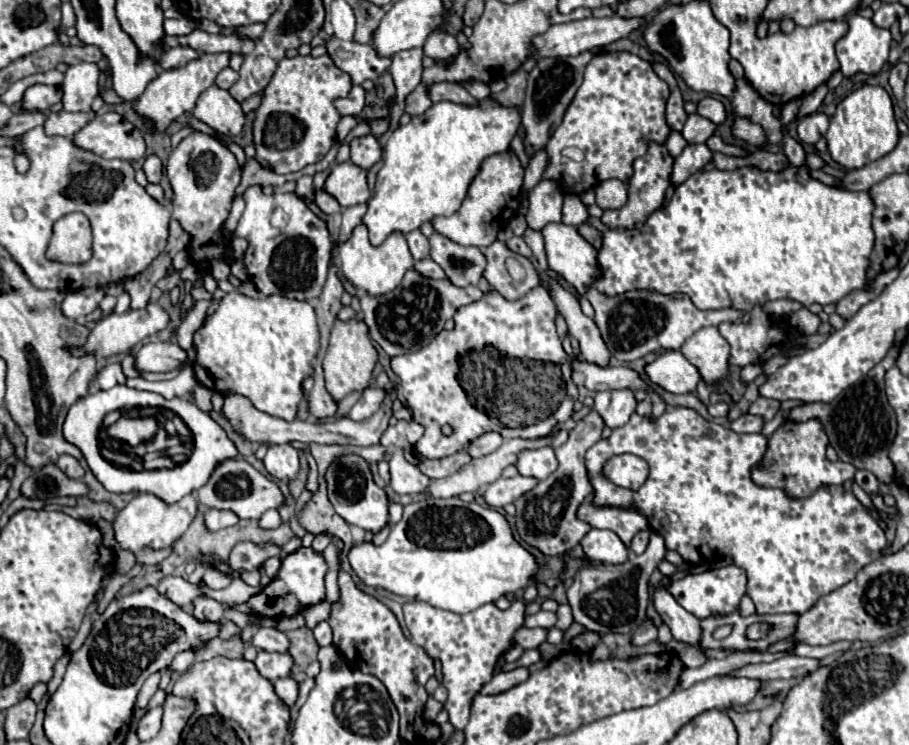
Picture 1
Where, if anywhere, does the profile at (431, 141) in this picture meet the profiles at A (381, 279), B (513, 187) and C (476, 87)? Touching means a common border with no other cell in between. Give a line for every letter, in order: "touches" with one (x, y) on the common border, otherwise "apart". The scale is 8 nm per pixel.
A: touches (384, 240)
B: touches (469, 186)
C: touches (482, 97)

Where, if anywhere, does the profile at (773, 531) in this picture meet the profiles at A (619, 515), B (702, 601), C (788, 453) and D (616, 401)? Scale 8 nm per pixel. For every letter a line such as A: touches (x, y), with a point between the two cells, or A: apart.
A: touches (621, 508)
B: touches (744, 573)
C: touches (783, 488)
D: touches (625, 423)

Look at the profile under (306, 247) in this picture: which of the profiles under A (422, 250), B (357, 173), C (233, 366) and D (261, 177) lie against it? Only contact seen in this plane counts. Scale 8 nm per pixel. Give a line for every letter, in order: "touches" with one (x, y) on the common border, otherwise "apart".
A: apart
B: apart
C: touches (286, 296)
D: touches (251, 186)

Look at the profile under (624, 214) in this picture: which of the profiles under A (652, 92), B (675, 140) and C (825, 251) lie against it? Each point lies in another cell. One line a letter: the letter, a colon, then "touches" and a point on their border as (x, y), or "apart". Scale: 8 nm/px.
A: touches (641, 156)
B: touches (669, 151)
C: touches (643, 225)

